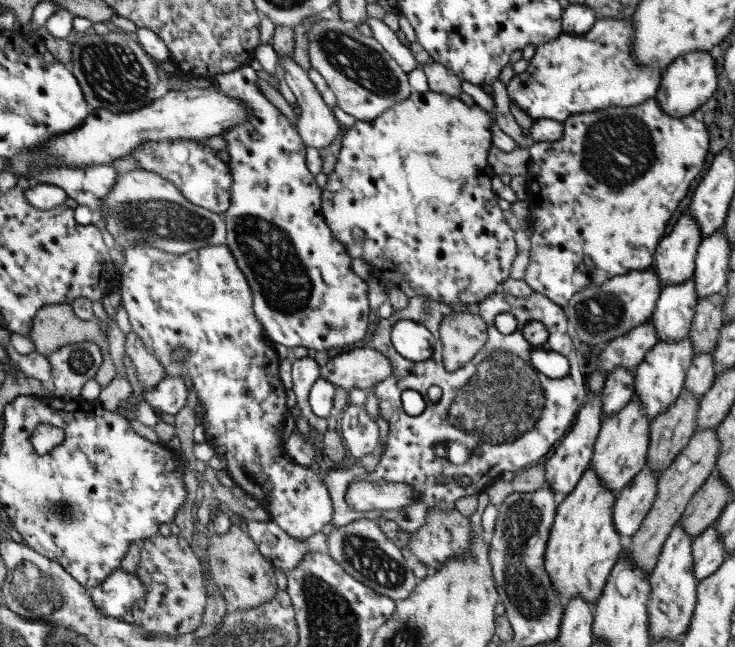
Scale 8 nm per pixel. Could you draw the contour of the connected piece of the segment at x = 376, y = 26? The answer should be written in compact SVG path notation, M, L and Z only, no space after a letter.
M366 16L366 22L372 37L384 48L384 51L400 66L403 72L408 73L417 67L411 51L403 45L397 35L391 31L381 19Z

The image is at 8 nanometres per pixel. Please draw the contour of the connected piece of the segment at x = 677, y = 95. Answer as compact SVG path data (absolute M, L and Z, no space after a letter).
M686 52L676 57L661 73L661 84L653 97L657 105L661 106L661 113L669 117L681 118L692 114L699 106L703 105L717 89L717 73L715 61L708 52Z

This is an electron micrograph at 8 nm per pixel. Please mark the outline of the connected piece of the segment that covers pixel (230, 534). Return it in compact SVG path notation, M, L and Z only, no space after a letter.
M230 525L225 532L207 535L207 538L207 575L219 589L225 601L226 612L255 608L273 598L277 590L275 570L265 561L265 557L261 556L243 526Z

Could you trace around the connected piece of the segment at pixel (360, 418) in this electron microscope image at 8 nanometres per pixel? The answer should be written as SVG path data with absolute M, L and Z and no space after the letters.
M350 405L344 408L341 422L341 438L347 452L357 460L377 449L377 425L364 411L364 407Z

